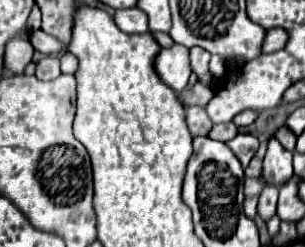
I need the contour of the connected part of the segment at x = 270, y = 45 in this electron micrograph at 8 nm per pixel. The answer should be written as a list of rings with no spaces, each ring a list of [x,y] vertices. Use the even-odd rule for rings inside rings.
[[[274,28],[266,34],[266,40],[262,44],[262,52],[268,54],[268,52],[274,52],[274,50],[280,50],[284,44],[288,42],[288,36],[286,36],[286,30],[282,28]]]

